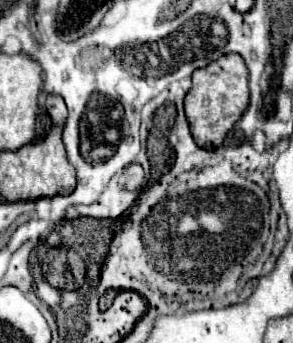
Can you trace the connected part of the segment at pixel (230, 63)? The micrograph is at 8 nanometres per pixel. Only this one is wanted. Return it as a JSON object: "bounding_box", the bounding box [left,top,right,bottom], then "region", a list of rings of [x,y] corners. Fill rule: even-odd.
{"bounding_box":[185,53,249,149],"region":[[[237,53],[223,55],[211,61],[207,67],[197,69],[193,73],[193,87],[185,97],[185,115],[191,127],[191,135],[199,147],[203,149],[219,147],[225,135],[247,111],[247,105],[249,105],[247,77],[249,77],[249,71],[245,67],[245,61]]]}

